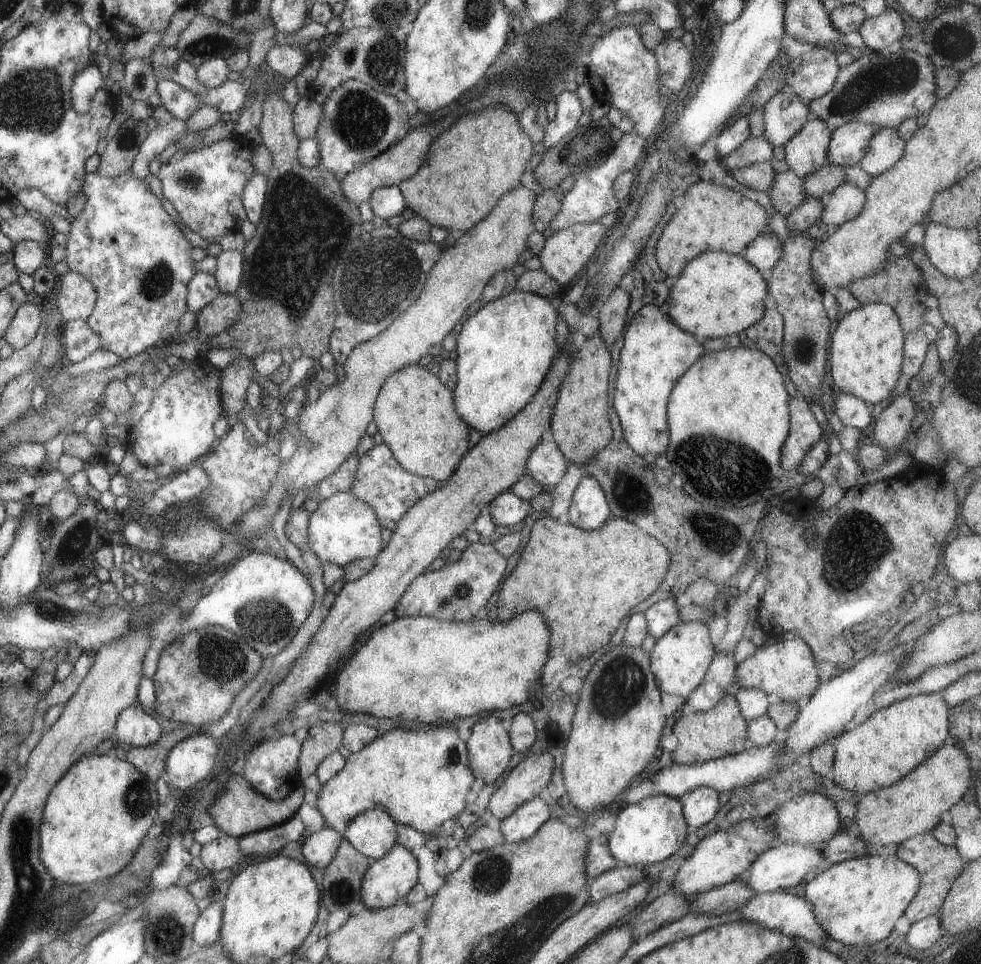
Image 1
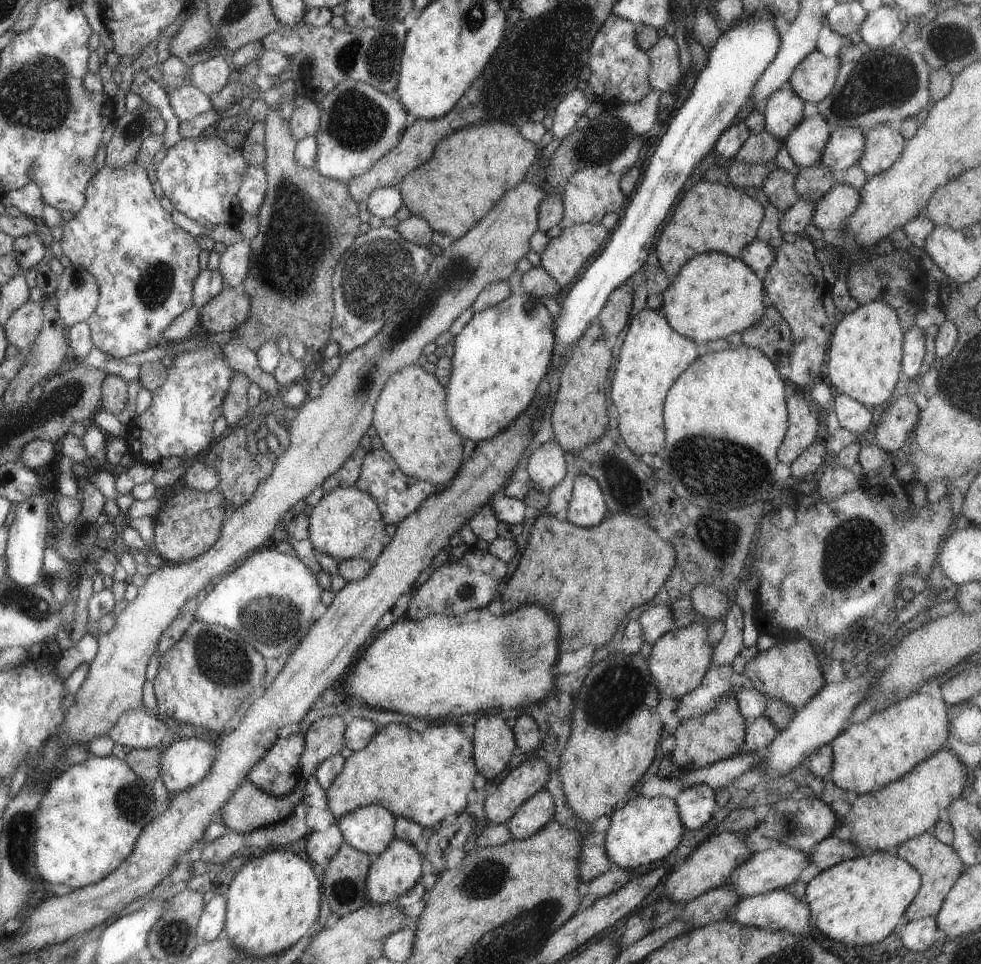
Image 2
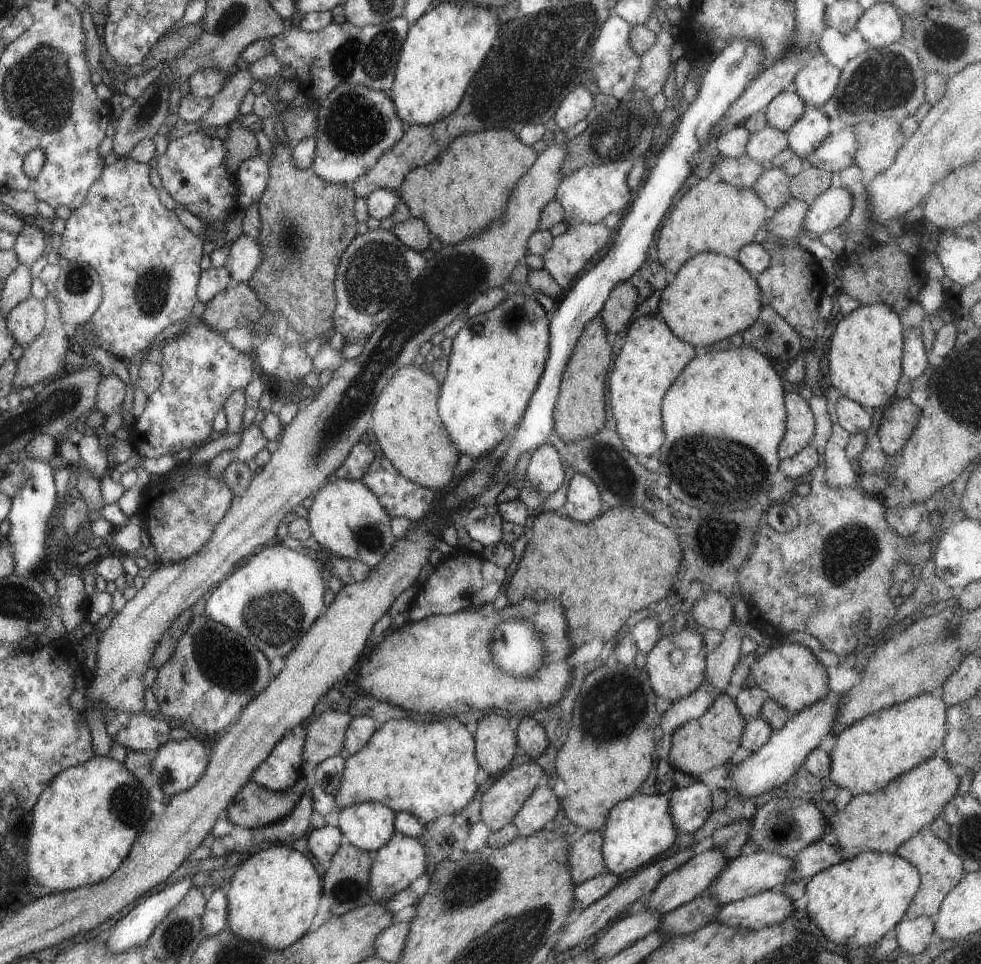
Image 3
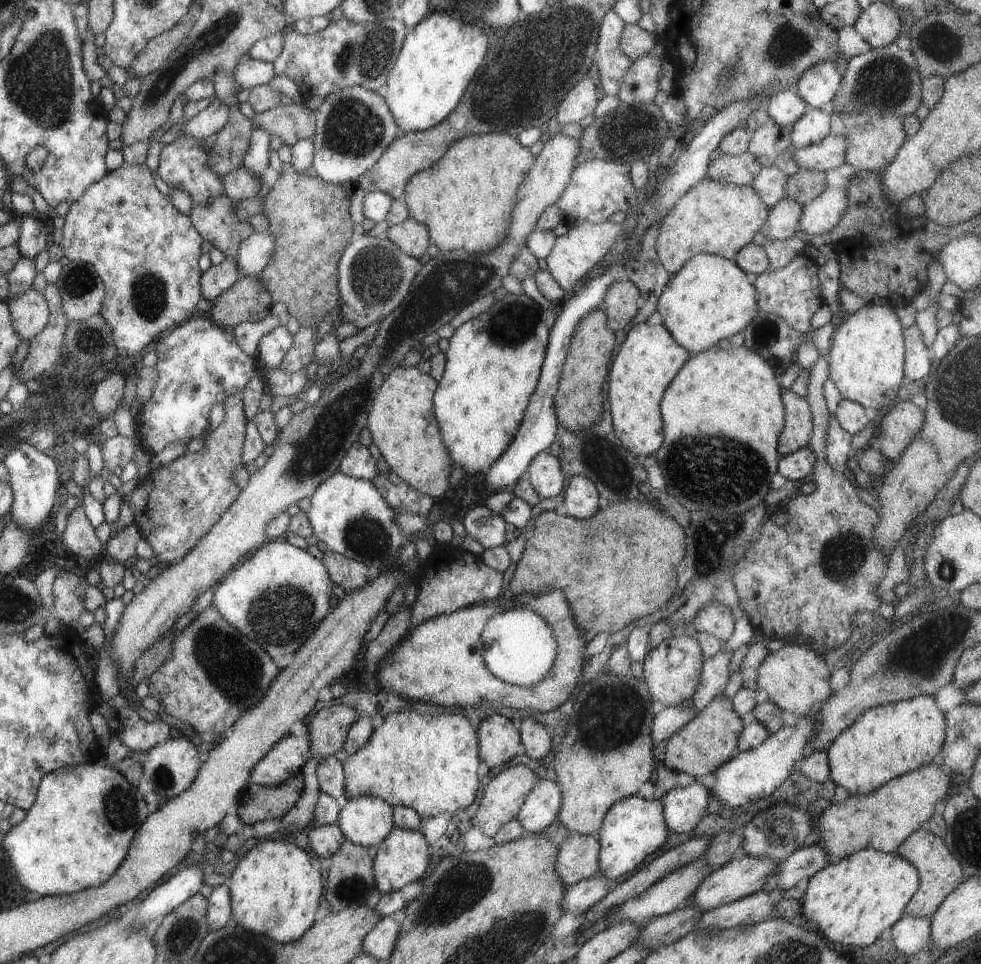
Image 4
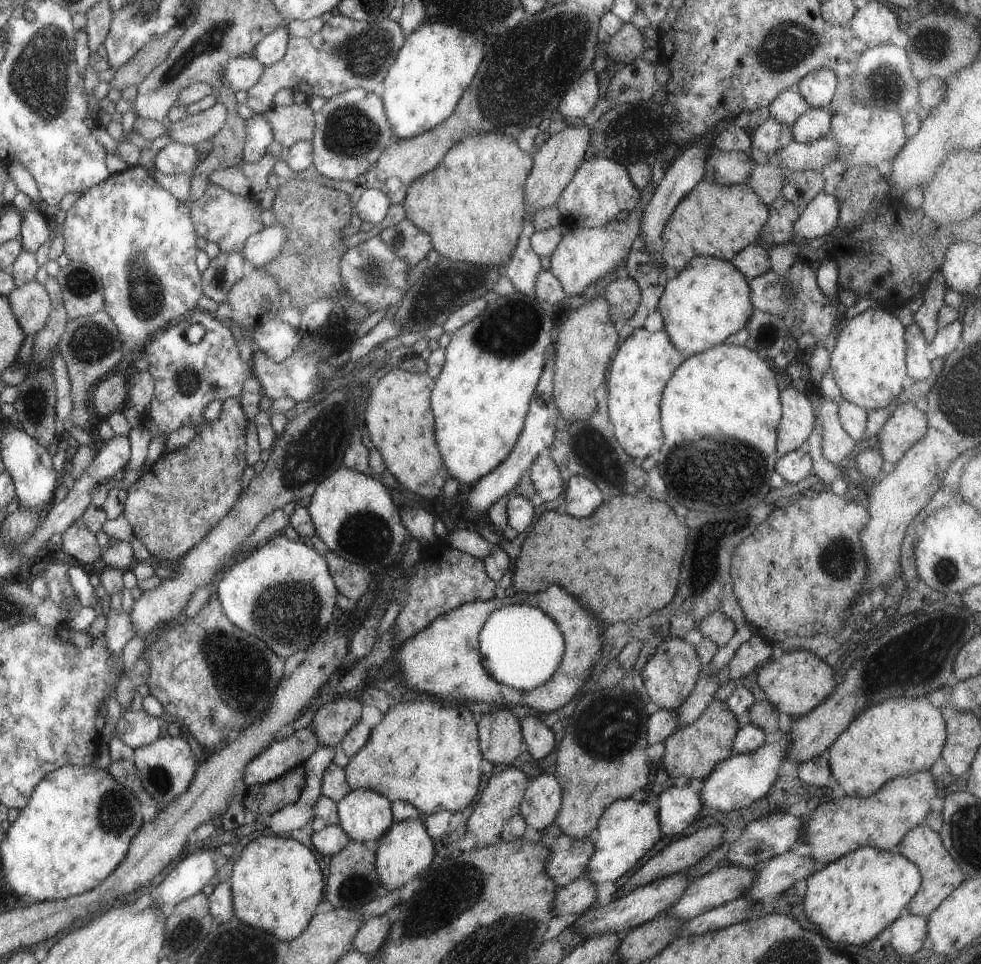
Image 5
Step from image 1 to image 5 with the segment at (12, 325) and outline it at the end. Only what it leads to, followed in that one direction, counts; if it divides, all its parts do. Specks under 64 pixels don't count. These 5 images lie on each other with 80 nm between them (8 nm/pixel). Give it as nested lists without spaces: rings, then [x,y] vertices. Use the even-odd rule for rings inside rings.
[[[35,280],[14,287],[6,299],[24,335],[34,335],[41,330],[51,312],[44,285]]]

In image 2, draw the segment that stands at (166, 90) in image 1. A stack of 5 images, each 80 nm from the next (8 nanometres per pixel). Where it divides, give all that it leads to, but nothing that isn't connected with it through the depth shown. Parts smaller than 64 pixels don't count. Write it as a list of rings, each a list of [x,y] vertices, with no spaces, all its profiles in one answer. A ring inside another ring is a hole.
[[[190,84],[175,88],[171,94],[166,95],[169,96],[171,112],[179,121],[189,121],[191,118],[199,116],[201,112],[212,108],[208,96]]]

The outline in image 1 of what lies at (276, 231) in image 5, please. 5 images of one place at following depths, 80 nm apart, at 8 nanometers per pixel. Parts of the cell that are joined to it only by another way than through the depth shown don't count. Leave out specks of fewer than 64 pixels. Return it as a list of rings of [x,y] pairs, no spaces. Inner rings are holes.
[[[238,250],[221,251],[212,272],[220,293],[231,294],[239,288],[242,275],[242,254]]]

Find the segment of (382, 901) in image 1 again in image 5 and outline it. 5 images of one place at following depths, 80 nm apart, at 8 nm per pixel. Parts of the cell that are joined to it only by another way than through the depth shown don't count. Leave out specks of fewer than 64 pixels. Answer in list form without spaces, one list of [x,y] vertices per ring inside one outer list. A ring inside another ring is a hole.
[[[421,818],[391,823],[391,826],[377,840],[374,852],[374,869],[381,886],[397,890],[407,881],[420,878],[426,873],[434,855],[434,846],[422,825]]]

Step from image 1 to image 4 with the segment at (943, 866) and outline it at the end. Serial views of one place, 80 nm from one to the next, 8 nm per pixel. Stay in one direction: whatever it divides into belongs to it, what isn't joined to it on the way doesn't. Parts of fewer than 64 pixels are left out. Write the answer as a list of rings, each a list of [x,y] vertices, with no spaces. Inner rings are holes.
[[[919,827],[895,849],[895,854],[905,858],[918,872],[918,887],[904,908],[904,914],[912,917],[930,917],[940,902],[963,881],[960,862],[945,846],[942,837],[935,836]]]

